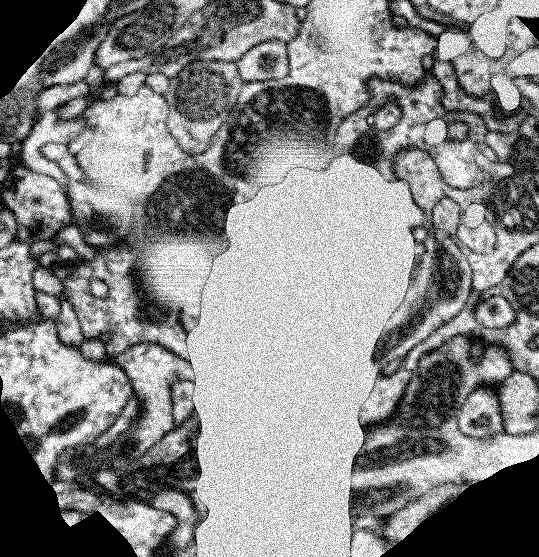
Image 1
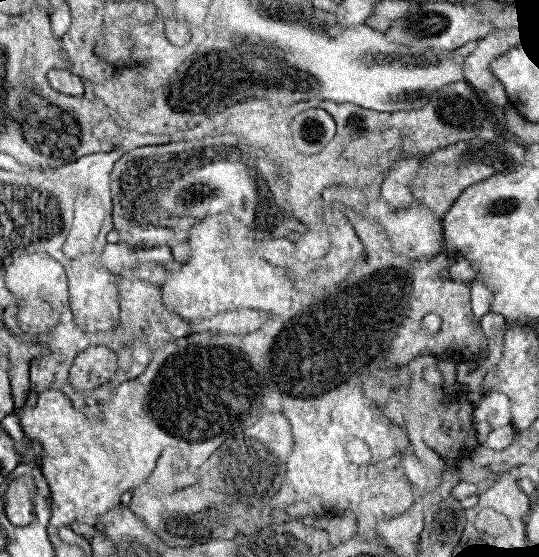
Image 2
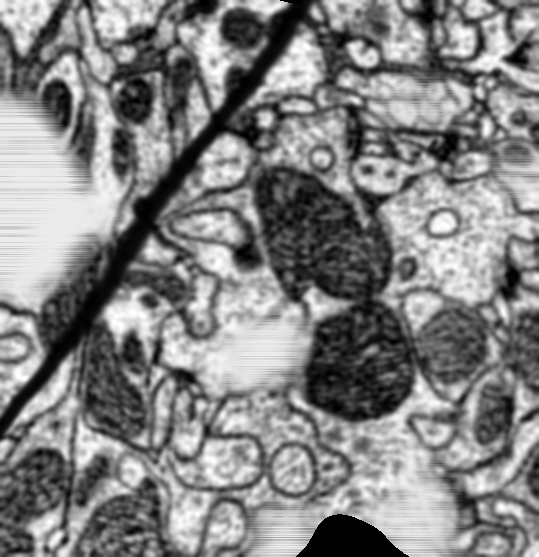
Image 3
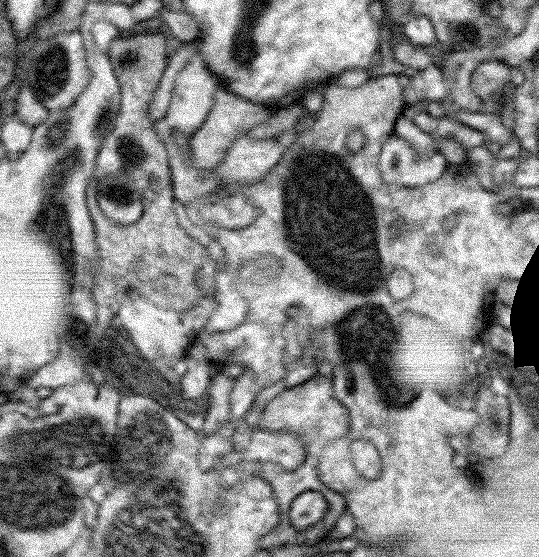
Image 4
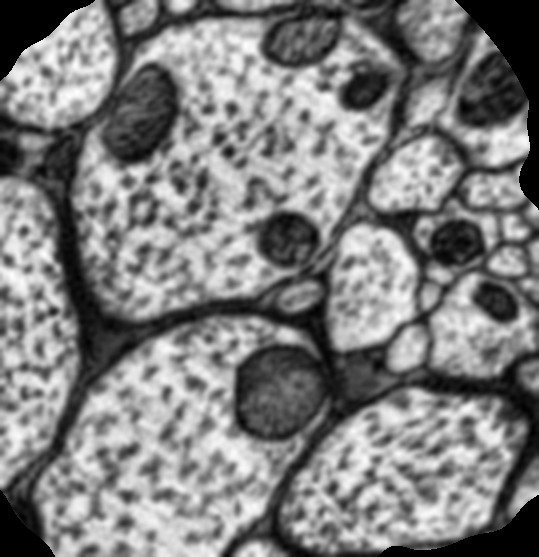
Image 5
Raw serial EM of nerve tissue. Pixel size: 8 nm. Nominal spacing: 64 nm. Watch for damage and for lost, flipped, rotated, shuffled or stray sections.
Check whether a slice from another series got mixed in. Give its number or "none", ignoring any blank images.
5

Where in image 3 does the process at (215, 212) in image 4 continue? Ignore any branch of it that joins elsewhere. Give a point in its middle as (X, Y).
(223, 227)

